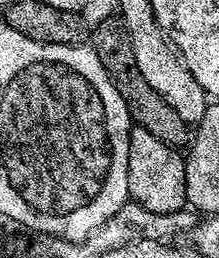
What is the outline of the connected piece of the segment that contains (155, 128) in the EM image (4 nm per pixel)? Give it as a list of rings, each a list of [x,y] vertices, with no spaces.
[[[119,16],[110,17],[93,28],[90,33],[90,45],[96,50],[98,59],[103,61],[108,69],[108,74],[111,75],[112,82],[122,95],[128,108],[128,115],[133,122],[146,127],[146,131],[150,131],[152,135],[158,135],[158,139],[162,139],[168,145],[187,146],[190,141],[190,126],[184,122],[182,115],[178,115],[178,111],[174,111],[174,107],[170,107],[170,103],[166,103],[166,99],[162,99],[162,95],[158,95],[158,91],[154,91],[154,87],[150,87],[150,83],[146,83],[146,79],[140,74],[134,61],[134,51],[130,47],[130,35]]]

